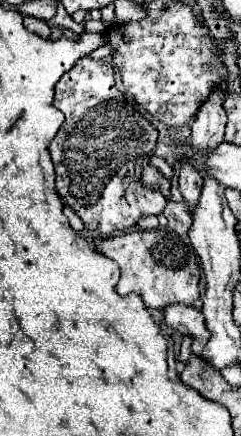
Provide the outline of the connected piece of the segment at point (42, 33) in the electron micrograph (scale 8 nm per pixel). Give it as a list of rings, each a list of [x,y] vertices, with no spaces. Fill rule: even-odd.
[[[25,17],[25,27],[31,33],[37,33],[39,37],[49,37],[49,33],[51,33],[49,25],[43,19],[35,19],[35,17]]]

